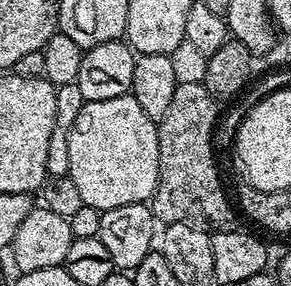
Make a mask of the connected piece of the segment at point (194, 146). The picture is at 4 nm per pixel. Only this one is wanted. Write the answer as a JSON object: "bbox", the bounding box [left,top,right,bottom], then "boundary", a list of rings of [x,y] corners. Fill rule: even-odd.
{"bbox":[151,82,235,232],"boundary":[[[200,82],[199,84],[177,83],[175,96],[171,100],[171,108],[167,108],[167,116],[163,116],[163,120],[157,127],[157,135],[159,136],[159,180],[157,181],[157,190],[151,199],[151,209],[160,221],[162,218],[162,223],[168,224],[170,222],[178,222],[179,224],[191,224],[192,226],[197,226],[201,230],[210,232],[234,229],[235,222],[233,222],[233,210],[235,214],[235,206],[231,198],[231,203],[229,203],[229,198],[225,195],[225,186],[221,183],[220,172],[217,171],[217,158],[213,155],[213,129],[217,126],[217,106],[219,106],[218,99],[213,97],[211,91],[205,87],[204,82]]]}

